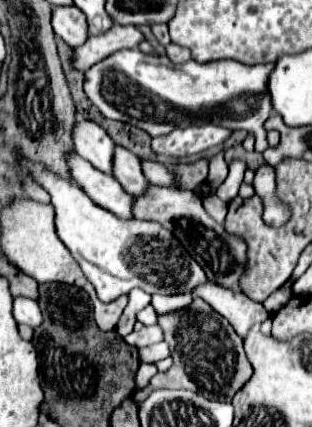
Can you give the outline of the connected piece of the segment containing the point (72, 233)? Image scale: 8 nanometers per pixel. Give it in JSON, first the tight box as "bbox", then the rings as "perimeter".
{"bbox":[17,149,207,303],"perimeter":[[[19,149],[17,165],[25,169],[37,181],[37,185],[49,193],[51,207],[55,211],[55,231],[75,261],[81,265],[85,277],[93,283],[101,301],[109,303],[119,295],[127,295],[135,287],[151,295],[191,293],[193,287],[207,281],[205,271],[199,267],[199,263],[191,259],[185,249],[173,243],[173,233],[161,227],[161,223],[149,223],[135,217],[121,219],[117,215],[111,215],[111,211],[93,203],[79,185],[51,173],[43,163],[27,159]]]}

